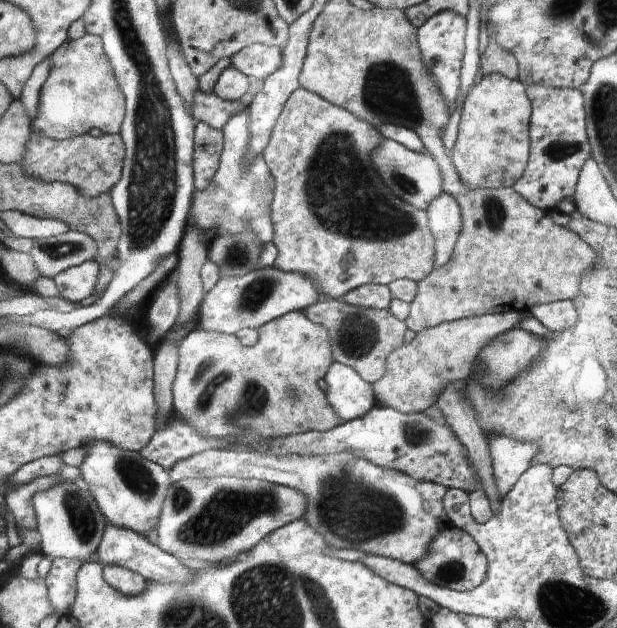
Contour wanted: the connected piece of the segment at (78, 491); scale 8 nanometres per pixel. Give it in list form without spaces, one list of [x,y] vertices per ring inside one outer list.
[[[62,479],[55,487],[35,494],[37,528],[43,534],[42,551],[54,559],[90,562],[102,544],[109,520],[90,490],[83,490],[72,479]]]

